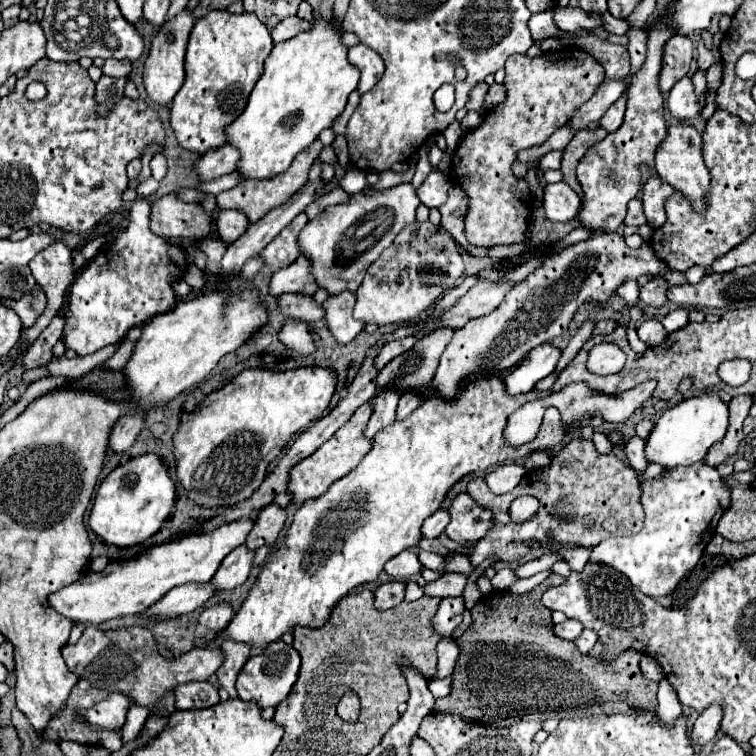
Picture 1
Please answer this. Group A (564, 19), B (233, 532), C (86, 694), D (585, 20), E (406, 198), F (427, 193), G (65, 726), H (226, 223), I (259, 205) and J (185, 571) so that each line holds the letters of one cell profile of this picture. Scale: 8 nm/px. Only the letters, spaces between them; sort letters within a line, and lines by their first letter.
A D
B J
C G
E
F
H
I

